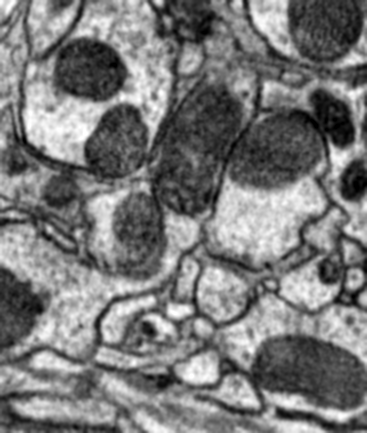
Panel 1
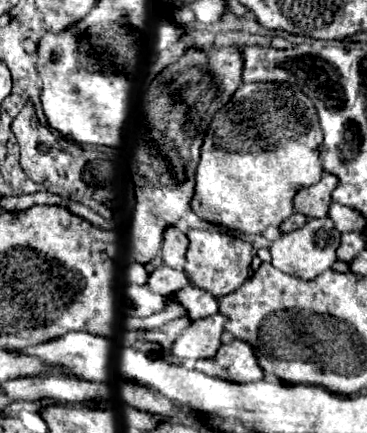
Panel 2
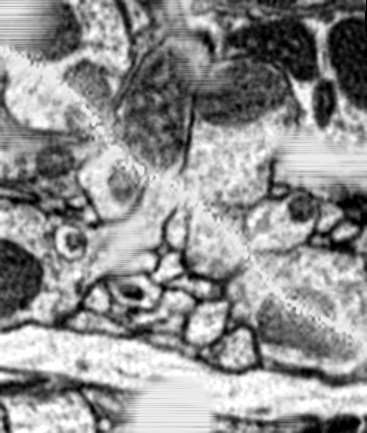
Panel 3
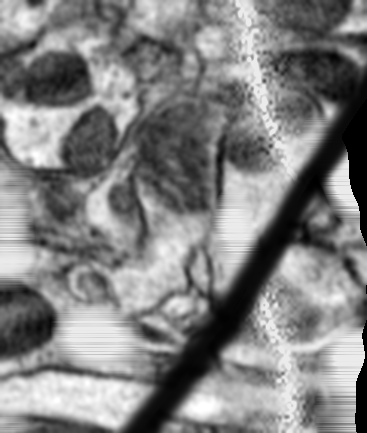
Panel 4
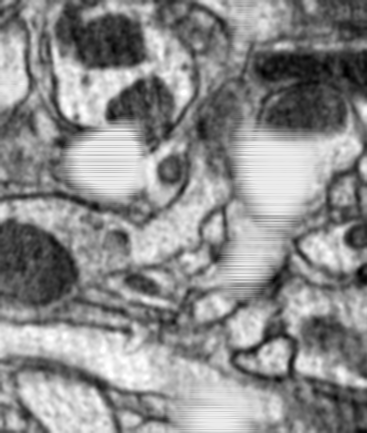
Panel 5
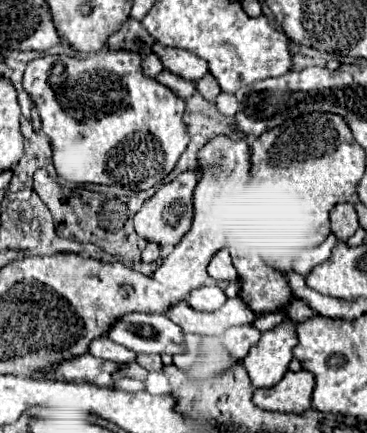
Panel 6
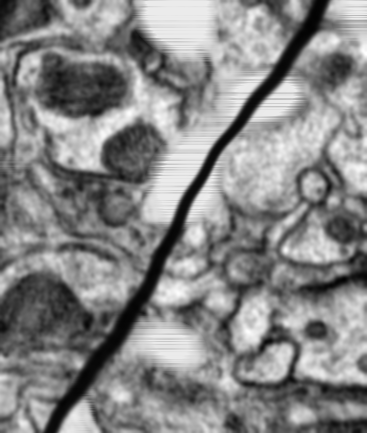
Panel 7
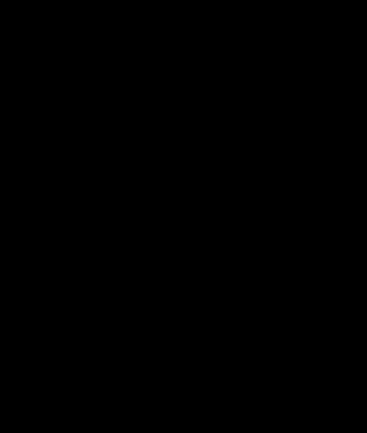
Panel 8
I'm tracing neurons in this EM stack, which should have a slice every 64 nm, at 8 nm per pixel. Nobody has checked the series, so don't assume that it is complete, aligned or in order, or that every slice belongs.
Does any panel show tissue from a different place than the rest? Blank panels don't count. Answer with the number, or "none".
none

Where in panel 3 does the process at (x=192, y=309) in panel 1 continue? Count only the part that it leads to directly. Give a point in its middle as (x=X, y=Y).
(x=171, y=266)

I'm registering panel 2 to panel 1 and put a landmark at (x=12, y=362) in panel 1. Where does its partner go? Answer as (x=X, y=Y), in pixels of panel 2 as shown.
(x=46, y=346)

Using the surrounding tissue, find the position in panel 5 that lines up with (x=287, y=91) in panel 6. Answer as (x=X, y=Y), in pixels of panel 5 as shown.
(x=297, y=56)

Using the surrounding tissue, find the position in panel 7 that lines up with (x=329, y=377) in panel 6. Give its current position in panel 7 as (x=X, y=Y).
(x=307, y=347)

